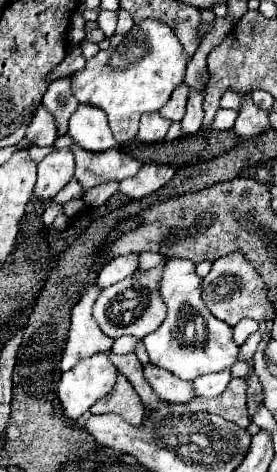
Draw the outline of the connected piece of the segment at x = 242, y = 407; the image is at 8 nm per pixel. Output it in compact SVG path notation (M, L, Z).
M232 378L226 392L220 394L220 398L196 398L188 404L190 412L212 412L222 416L224 420L230 420L241 428L247 428L251 419L247 411L246 398L247 383L244 378Z

